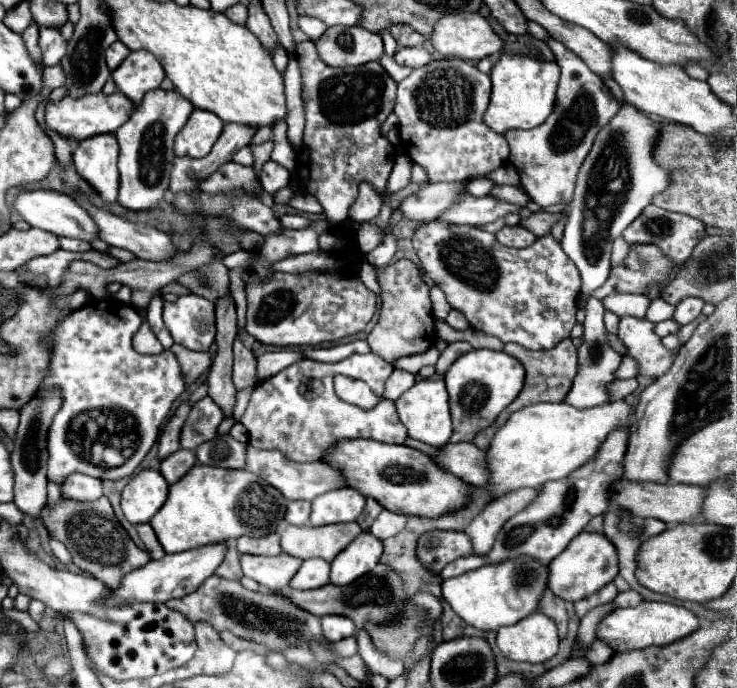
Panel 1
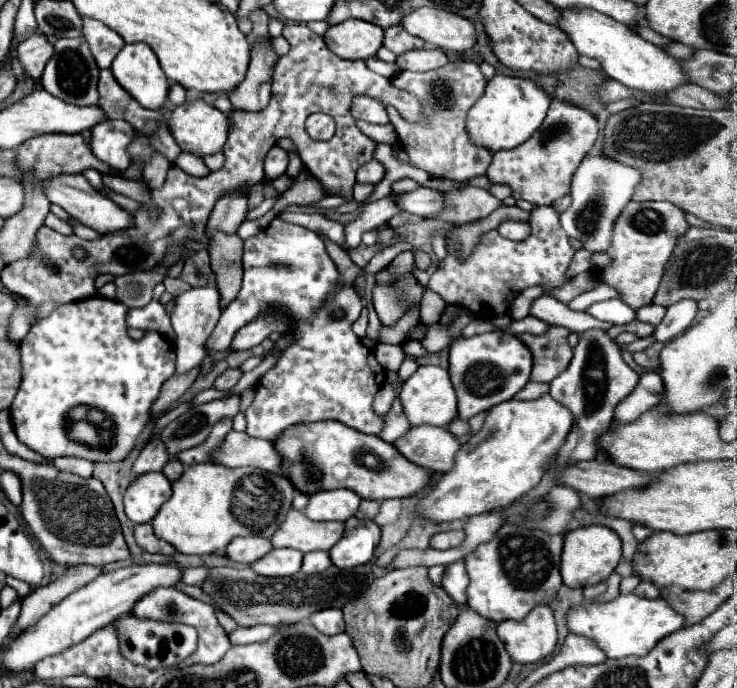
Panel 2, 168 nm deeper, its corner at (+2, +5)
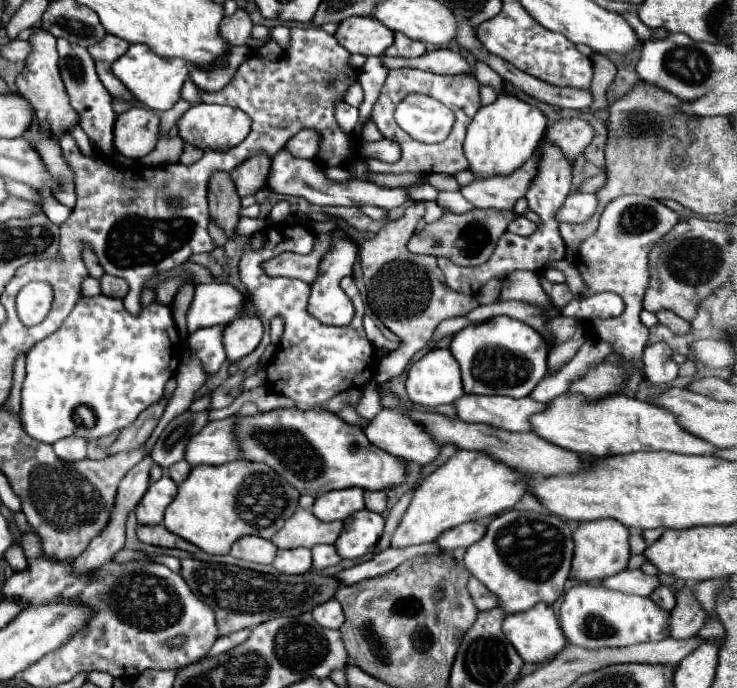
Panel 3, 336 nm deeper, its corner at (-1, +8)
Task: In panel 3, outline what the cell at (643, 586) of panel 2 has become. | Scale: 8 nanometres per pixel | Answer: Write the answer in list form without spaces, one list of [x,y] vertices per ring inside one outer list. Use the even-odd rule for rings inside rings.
[[[657,587],[657,591],[651,595],[651,599],[655,603],[659,603],[661,607],[665,607],[665,611],[673,611],[673,607],[675,607],[675,595],[669,587]]]

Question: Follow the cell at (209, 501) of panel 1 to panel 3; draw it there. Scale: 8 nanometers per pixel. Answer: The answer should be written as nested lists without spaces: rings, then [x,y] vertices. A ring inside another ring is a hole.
[[[239,459],[235,463],[225,463],[225,465],[197,465],[193,467],[191,475],[179,485],[177,497],[171,501],[171,505],[165,509],[165,521],[163,525],[197,545],[199,549],[207,553],[229,553],[231,545],[245,535],[257,535],[263,539],[271,539],[279,527],[295,513],[299,503],[299,491],[291,487],[281,475],[277,475],[271,467],[265,463],[253,463]]]

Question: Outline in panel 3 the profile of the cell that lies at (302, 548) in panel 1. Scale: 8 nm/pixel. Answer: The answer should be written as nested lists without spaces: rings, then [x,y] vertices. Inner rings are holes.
[[[299,507],[291,519],[273,535],[273,545],[279,549],[297,549],[297,547],[315,547],[319,543],[335,543],[343,529],[343,521],[323,523],[311,511]]]

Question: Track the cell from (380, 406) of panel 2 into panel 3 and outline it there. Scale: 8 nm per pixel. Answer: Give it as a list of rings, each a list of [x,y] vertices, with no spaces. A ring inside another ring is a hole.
[[[375,381],[365,383],[363,393],[361,393],[361,399],[359,399],[355,411],[357,411],[359,417],[363,417],[363,419],[373,419],[373,417],[381,411],[379,391],[377,391],[377,383],[375,383]]]

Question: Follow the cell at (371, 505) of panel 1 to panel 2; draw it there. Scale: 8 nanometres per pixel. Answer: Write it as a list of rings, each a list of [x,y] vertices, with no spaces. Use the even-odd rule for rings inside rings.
[[[362,500],[358,512],[356,512],[356,518],[360,520],[372,520],[380,510],[380,502],[374,502],[374,500]]]

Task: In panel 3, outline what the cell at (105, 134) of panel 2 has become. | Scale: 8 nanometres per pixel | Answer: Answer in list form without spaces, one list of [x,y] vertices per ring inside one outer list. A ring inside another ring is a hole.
[[[133,107],[115,121],[113,147],[131,159],[141,159],[159,141],[159,113],[147,107]]]

